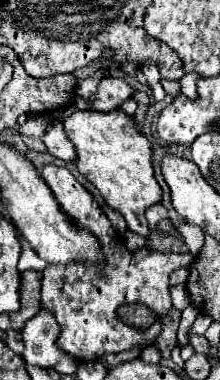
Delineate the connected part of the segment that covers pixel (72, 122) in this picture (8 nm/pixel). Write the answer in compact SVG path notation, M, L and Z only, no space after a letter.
M76 110L76 114L64 118L64 130L76 146L78 170L84 174L104 196L106 204L120 212L132 232L143 237L150 234L144 228L144 212L162 198L162 190L154 178L152 166L152 146L148 138L138 130L134 116L114 110L114 112L92 112Z

